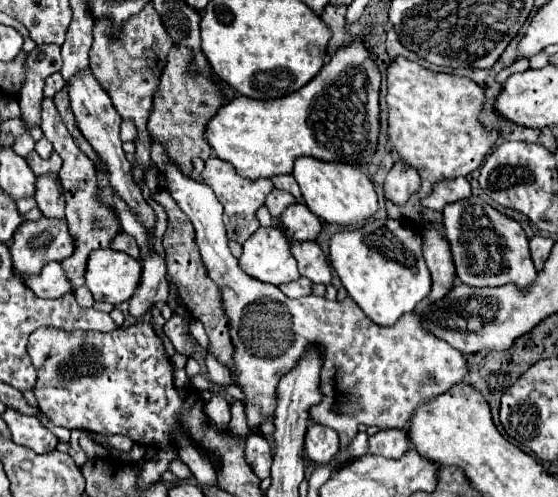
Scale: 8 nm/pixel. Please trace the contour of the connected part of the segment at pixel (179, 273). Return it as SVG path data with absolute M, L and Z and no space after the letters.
M157 189L155 193L151 193L151 199L155 203L159 203L167 213L167 231L163 235L163 249L165 249L165 261L167 261L167 279L171 283L175 283L177 293L179 293L183 305L187 307L187 311L191 313L191 317L203 323L205 333L209 337L209 353L219 363L229 367L229 371L233 375L235 373L235 363L233 363L235 347L233 347L231 337L229 337L229 319L225 315L221 291L219 291L217 283L213 283L213 279L209 279L207 269L205 269L205 265L201 261L199 247L195 243L193 225L189 223L189 217L177 207L177 203L173 201L173 197L169 195L167 189Z

